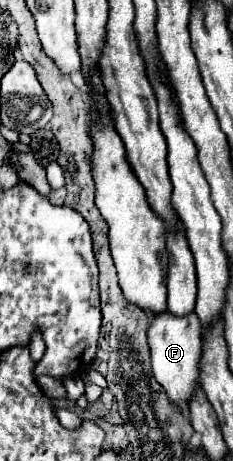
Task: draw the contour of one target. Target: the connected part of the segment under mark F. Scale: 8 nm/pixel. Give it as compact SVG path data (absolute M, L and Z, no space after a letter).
M172 313L156 315L148 327L148 343L152 351L154 379L164 387L174 407L188 405L194 393L200 389L200 359L202 359L200 319L194 313L188 317L176 317Z

